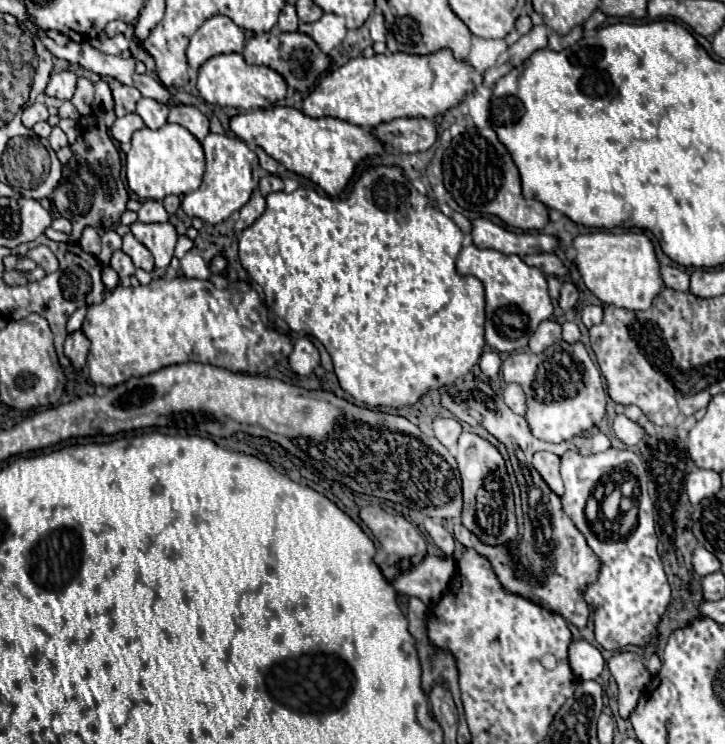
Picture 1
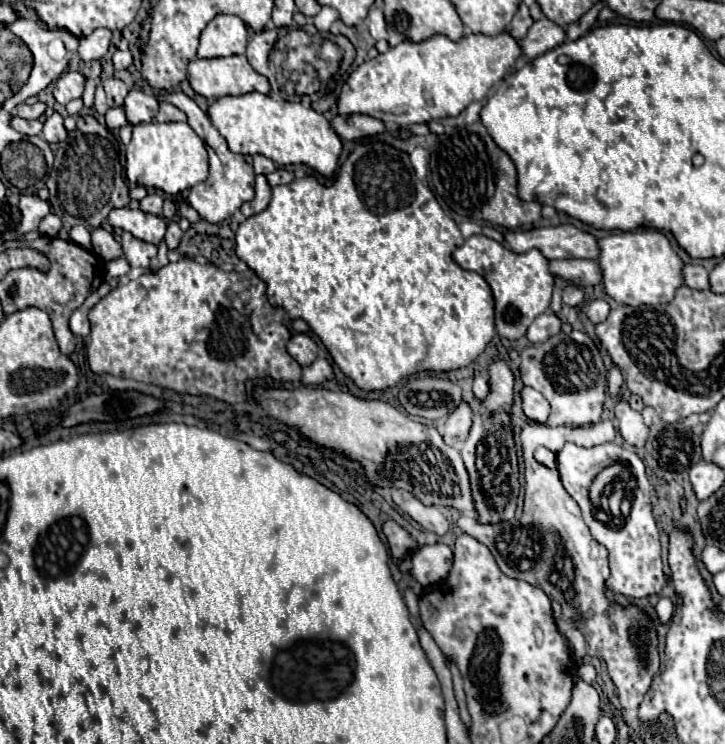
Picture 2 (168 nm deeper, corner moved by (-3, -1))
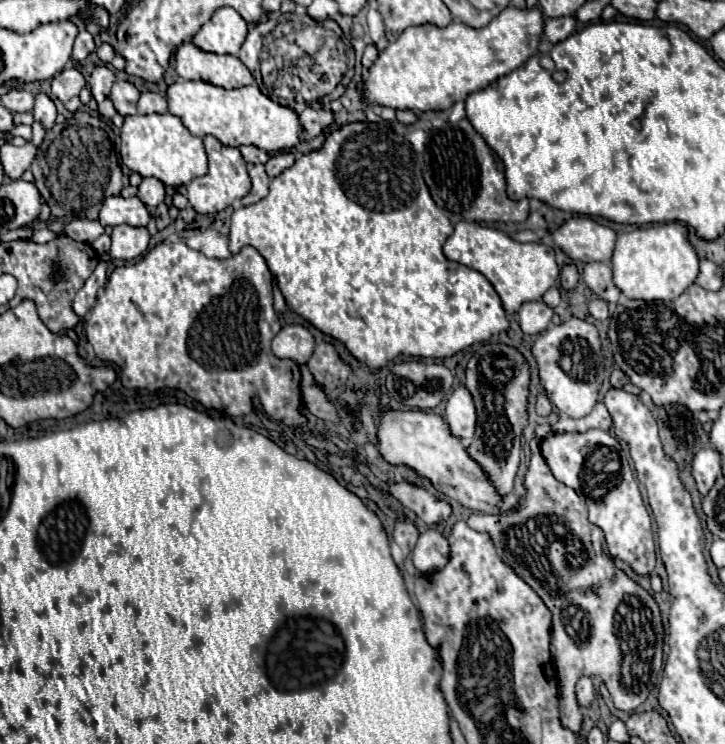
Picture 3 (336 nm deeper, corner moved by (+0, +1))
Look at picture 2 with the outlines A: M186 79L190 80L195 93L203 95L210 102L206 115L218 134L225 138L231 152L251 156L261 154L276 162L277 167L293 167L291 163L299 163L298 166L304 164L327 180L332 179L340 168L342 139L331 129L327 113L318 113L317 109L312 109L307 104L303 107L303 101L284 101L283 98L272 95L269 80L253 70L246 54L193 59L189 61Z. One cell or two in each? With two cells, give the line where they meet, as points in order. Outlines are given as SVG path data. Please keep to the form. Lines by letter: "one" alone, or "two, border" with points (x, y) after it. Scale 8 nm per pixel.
A: two, border (270, 93), (264, 94), (257, 90), (250, 90), (243, 94), (219, 96), (209, 101)

